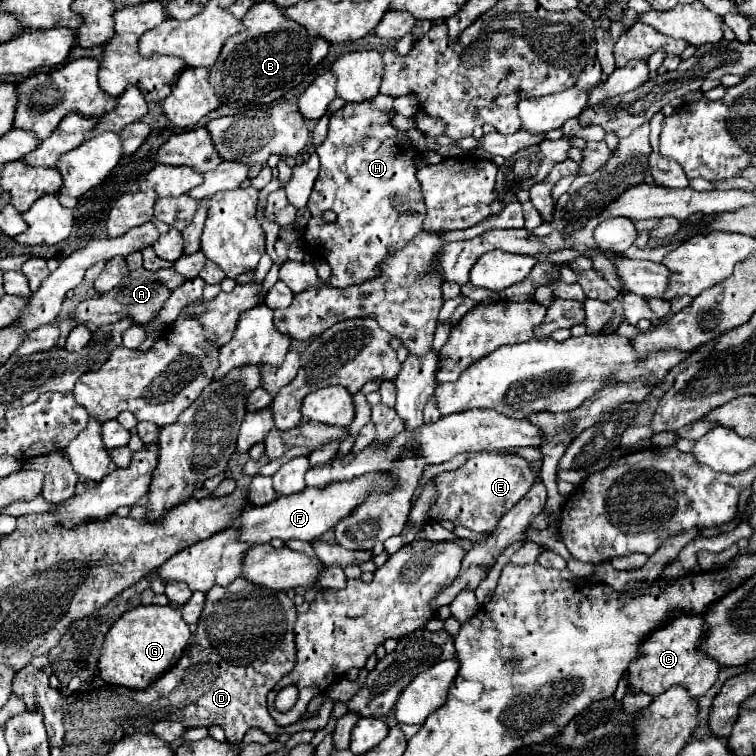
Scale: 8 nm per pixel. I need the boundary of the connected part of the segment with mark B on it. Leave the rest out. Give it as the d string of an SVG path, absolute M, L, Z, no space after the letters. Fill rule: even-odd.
M272 2L254 4L248 10L248 14L242 18L242 24L246 26L246 30L228 38L228 42L224 44L224 48L220 52L220 58L212 66L212 74L208 76L208 78L212 78L210 84L216 90L216 94L220 96L222 104L242 110L242 112L268 106L276 98L280 98L282 94L286 94L288 90L298 86L304 80L302 76L306 76L310 70L314 70L314 66L328 54L328 48L330 48L330 44L324 38L312 38L312 36L308 36L308 30L304 30L304 26L300 26L298 22L292 22L290 18L284 18L282 8Z

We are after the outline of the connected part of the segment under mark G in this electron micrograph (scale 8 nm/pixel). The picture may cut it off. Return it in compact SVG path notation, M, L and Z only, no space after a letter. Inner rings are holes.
M136 606L122 614L106 634L106 642L100 654L100 674L106 682L144 690L170 670L182 656L190 640L190 628L184 622L180 608L176 606Z

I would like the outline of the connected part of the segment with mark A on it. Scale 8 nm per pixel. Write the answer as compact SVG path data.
M138 268L136 272L130 272L110 292L96 294L94 298L82 300L78 304L78 308L68 318L72 322L76 322L76 326L82 324L82 326L96 326L96 328L100 328L104 324L112 324L112 322L118 322L124 316L130 316L136 324L142 324L144 326L144 324L148 324L158 314L158 310L168 300L168 296L170 296L170 290L152 272L148 272L146 268Z

